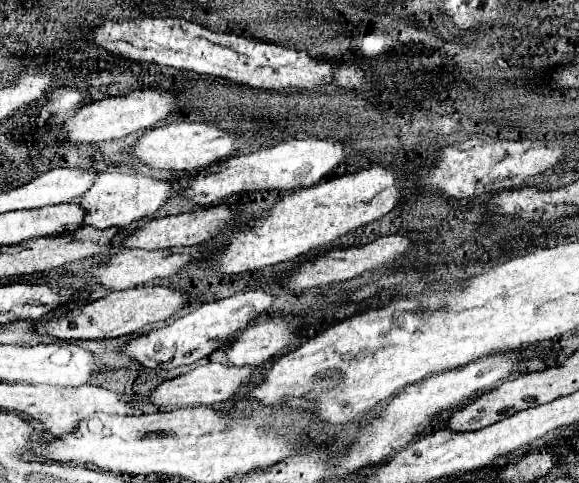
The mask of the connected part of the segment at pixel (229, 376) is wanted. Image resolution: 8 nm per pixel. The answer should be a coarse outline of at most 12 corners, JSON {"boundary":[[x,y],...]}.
{"boundary":[[207,362],[161,382],[157,408],[211,406],[231,398],[257,368]]}

